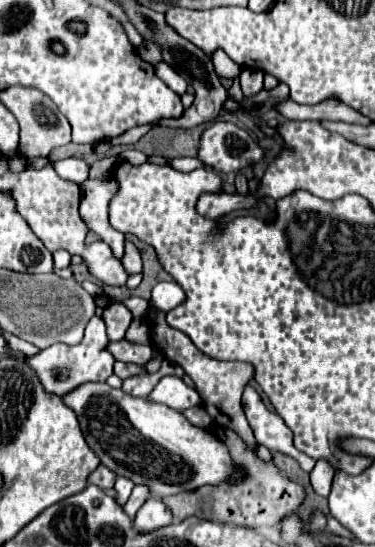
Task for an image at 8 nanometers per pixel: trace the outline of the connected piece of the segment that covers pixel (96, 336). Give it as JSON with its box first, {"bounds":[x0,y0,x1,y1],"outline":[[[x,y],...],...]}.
{"bounds":[25,316,115,398],"outline":[[[93,316],[87,324],[85,338],[79,344],[75,344],[75,346],[53,344],[45,350],[39,350],[33,356],[25,356],[25,364],[29,364],[29,368],[33,368],[33,372],[41,380],[45,392],[63,398],[73,388],[77,388],[85,382],[105,382],[113,374],[115,358],[107,350],[107,346],[109,346],[109,338],[105,332],[105,322],[101,316]]]}

